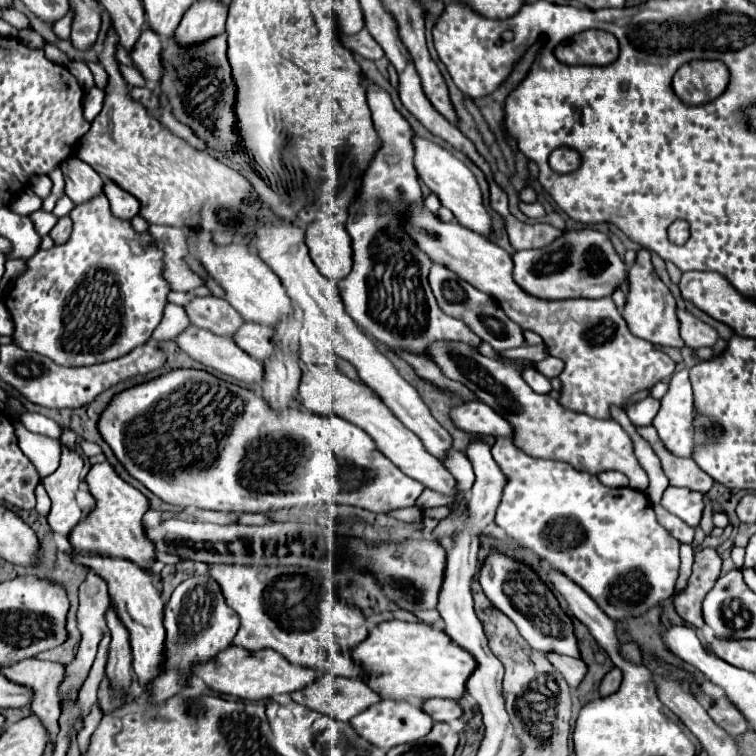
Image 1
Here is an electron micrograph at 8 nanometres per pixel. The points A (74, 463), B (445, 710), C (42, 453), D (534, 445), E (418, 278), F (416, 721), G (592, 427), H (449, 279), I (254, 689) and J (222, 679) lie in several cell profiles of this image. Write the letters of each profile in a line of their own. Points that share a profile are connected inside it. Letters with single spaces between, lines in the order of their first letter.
A
B
C
D G
E
F
H
I J

